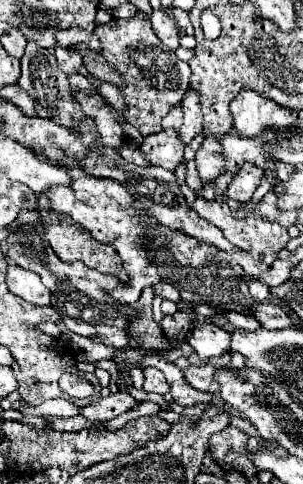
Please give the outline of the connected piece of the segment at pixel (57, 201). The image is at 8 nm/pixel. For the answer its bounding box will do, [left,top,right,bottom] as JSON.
[36,168,160,303]

